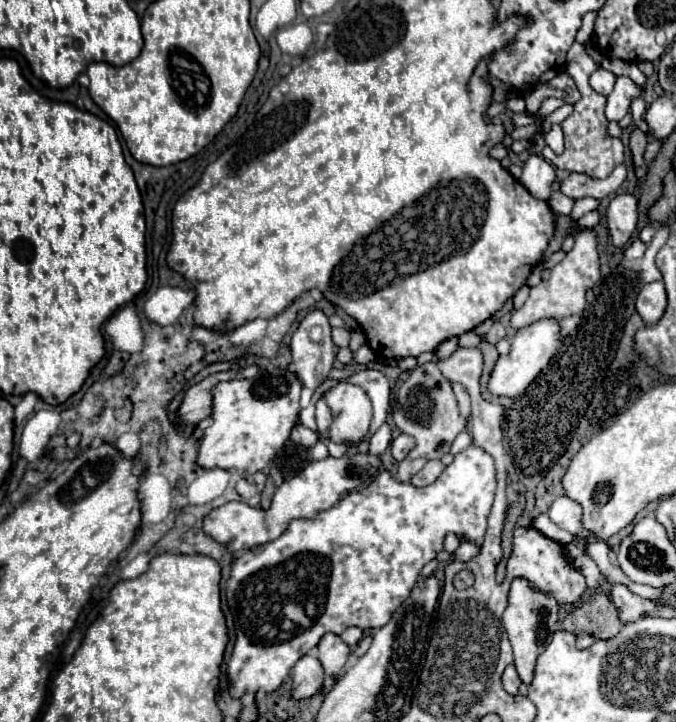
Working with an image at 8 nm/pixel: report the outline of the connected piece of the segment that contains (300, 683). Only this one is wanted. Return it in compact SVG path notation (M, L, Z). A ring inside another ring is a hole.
M304 654L292 668L292 696L296 700L314 696L324 684L324 670L314 654Z

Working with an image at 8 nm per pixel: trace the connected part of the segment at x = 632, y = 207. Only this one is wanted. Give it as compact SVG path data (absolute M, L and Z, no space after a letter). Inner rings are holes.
M618 194L610 200L606 208L606 226L610 240L616 248L622 248L632 232L636 230L638 220L638 200L632 194Z

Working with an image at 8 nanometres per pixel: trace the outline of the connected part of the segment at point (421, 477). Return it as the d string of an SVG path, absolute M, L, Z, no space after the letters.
M428 462L418 474L414 474L412 484L414 486L428 486L428 484L432 484L440 476L442 470L444 470L442 462Z

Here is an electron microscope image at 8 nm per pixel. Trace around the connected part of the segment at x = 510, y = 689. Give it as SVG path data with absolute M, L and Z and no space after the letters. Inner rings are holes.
M510 664L506 666L504 674L502 674L502 684L504 684L504 690L508 694L518 694L518 686L520 686L520 678L518 678L518 672L516 668Z

